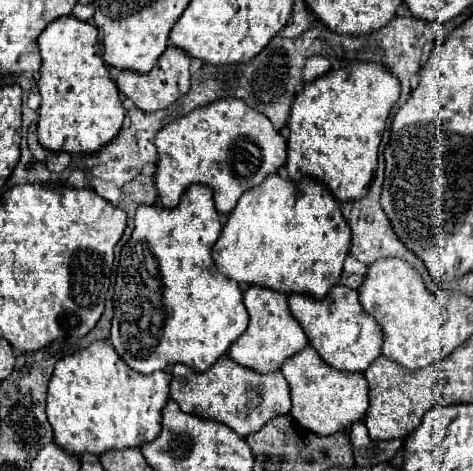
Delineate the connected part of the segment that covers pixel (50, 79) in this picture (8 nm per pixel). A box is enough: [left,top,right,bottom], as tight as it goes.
[38,16,124,154]

